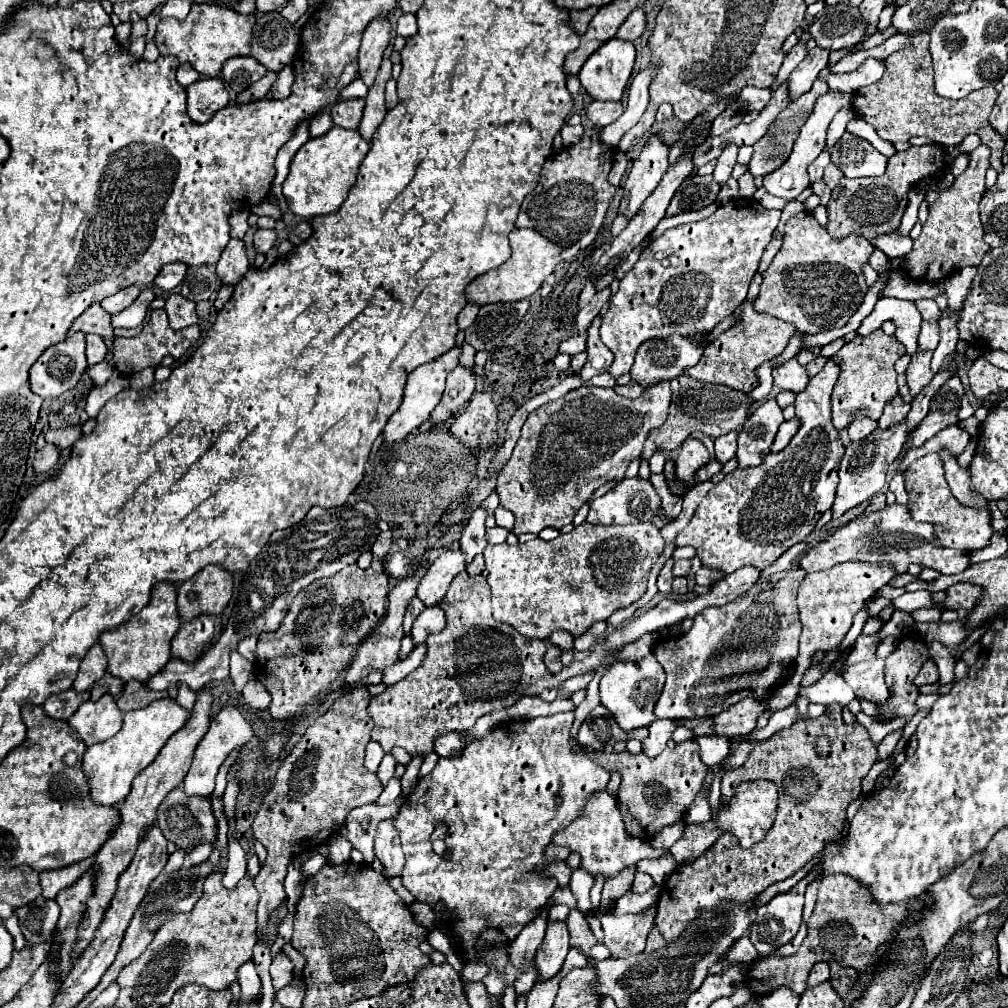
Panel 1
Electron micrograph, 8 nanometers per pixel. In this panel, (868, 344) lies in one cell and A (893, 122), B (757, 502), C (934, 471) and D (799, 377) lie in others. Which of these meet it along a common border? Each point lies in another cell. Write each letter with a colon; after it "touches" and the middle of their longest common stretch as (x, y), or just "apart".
A: apart
B: touches (831, 393)
C: apart
D: apart

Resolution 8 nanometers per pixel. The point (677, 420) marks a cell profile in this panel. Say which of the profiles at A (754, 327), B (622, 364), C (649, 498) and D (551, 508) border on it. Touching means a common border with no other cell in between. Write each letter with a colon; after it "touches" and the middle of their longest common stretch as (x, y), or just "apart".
A: touches (715, 383)
B: apart
C: apart
D: touches (668, 411)

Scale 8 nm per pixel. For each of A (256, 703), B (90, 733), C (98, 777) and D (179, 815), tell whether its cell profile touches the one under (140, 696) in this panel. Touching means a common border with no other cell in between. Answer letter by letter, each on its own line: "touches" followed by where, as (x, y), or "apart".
A: apart
B: touches (118, 708)
C: touches (147, 705)
D: apart

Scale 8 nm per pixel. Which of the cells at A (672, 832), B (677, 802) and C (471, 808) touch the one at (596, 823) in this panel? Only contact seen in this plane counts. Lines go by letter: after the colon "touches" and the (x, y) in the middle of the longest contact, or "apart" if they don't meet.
A: touches (656, 847)
B: touches (625, 827)
C: touches (577, 815)

